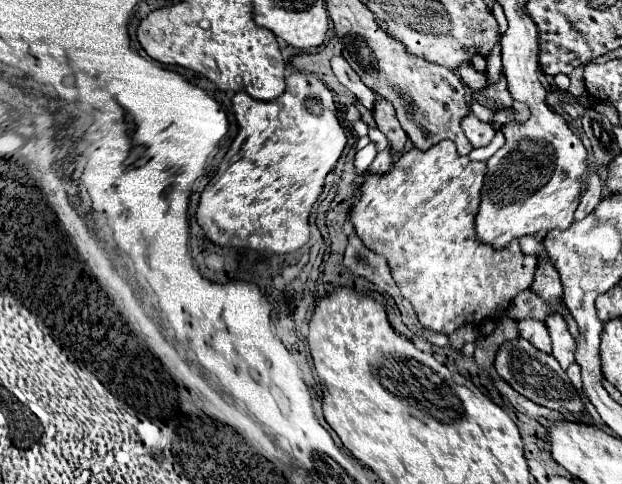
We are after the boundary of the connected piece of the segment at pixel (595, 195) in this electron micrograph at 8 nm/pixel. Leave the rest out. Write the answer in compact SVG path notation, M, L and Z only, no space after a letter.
M593 172L593 174L589 174L589 188L587 188L579 208L575 210L575 220L583 220L587 214L591 214L597 208L599 200L601 200L601 178L597 172Z

